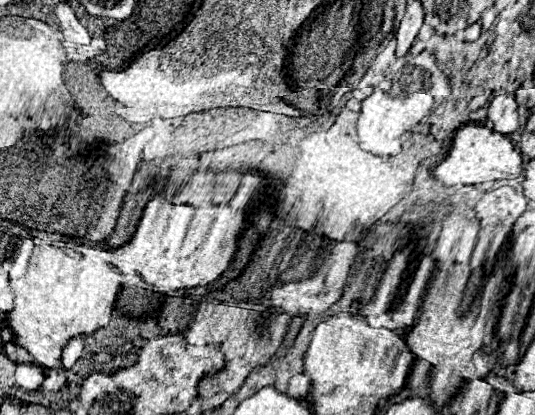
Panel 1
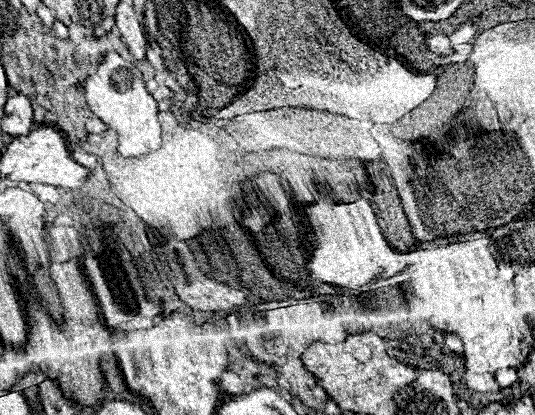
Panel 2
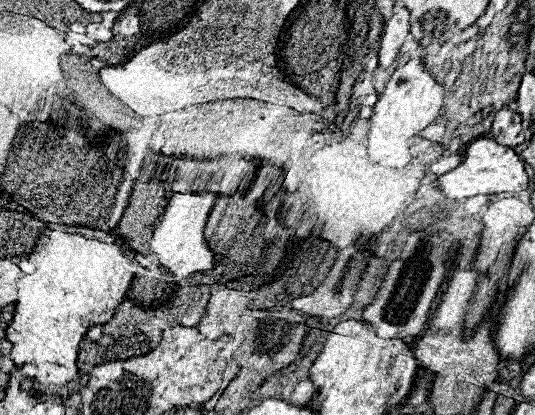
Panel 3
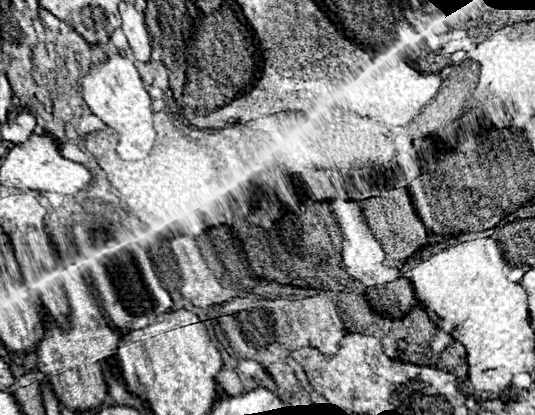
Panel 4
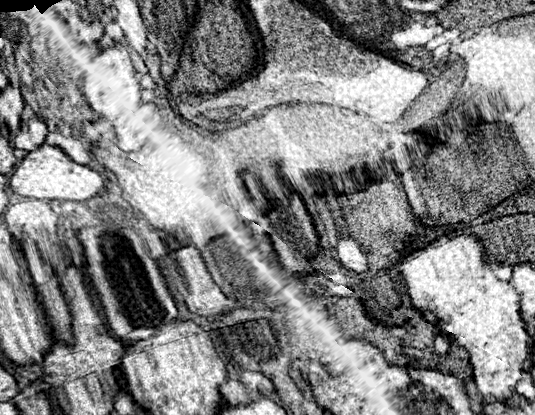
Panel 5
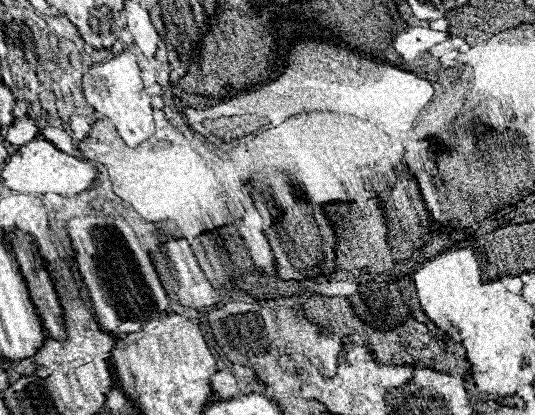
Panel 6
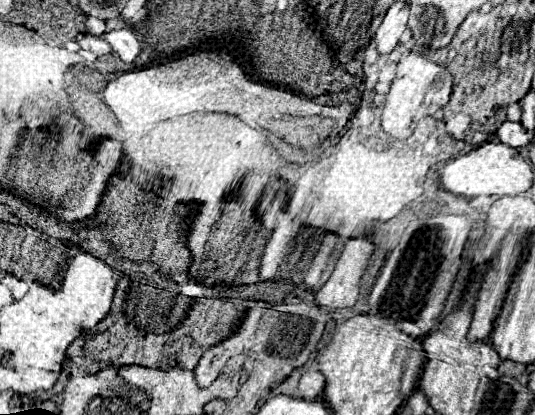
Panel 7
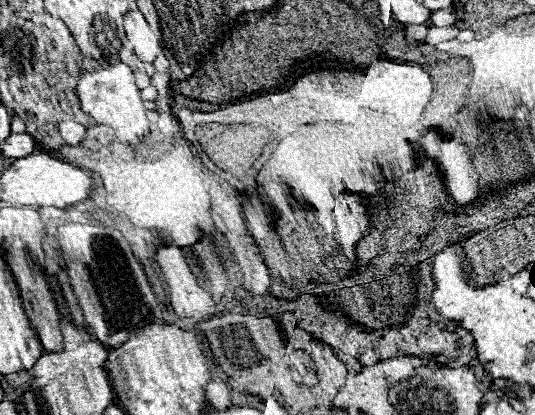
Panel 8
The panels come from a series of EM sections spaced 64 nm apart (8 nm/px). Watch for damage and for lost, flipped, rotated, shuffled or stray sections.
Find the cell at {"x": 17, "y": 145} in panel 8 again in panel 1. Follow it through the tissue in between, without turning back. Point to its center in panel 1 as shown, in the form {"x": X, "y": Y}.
{"x": 502, "y": 114}

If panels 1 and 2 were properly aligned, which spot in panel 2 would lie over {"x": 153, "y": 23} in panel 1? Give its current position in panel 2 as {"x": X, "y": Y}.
{"x": 385, "y": 25}

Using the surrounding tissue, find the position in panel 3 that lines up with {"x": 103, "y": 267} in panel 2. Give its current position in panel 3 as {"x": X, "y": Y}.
{"x": 422, "y": 275}

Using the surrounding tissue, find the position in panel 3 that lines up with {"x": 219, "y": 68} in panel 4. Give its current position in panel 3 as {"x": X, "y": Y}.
{"x": 316, "y": 57}

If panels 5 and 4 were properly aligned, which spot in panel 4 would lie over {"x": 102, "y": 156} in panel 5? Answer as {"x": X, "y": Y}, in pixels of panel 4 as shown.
{"x": 90, "y": 150}

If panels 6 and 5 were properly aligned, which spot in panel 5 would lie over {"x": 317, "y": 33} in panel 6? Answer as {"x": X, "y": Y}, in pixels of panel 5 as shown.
{"x": 308, "y": 25}

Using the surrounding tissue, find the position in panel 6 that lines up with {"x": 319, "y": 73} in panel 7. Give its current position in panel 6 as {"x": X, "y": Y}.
{"x": 215, "y": 73}

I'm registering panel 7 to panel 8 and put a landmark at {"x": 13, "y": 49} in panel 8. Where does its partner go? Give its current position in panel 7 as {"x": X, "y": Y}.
{"x": 517, "y": 40}

